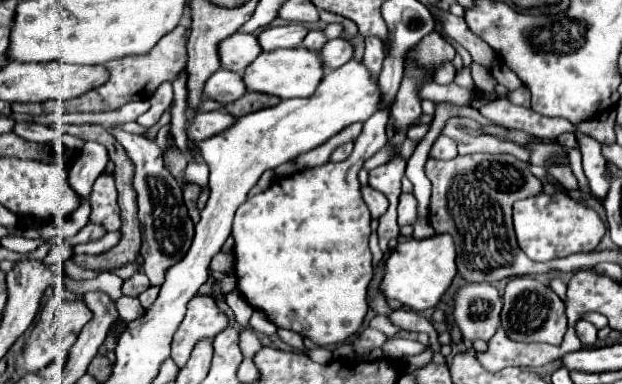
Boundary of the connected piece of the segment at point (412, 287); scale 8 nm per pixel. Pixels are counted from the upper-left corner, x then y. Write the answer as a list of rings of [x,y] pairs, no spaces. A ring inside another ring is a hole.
[[[435,234],[425,240],[407,240],[403,244],[397,244],[397,248],[389,254],[385,260],[385,272],[381,280],[381,292],[387,298],[401,300],[405,308],[409,310],[427,310],[435,308],[441,296],[451,286],[453,278],[457,276],[457,264],[455,264],[455,242],[449,234]]]

